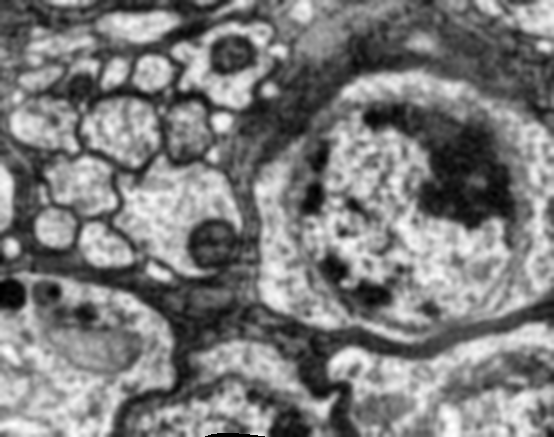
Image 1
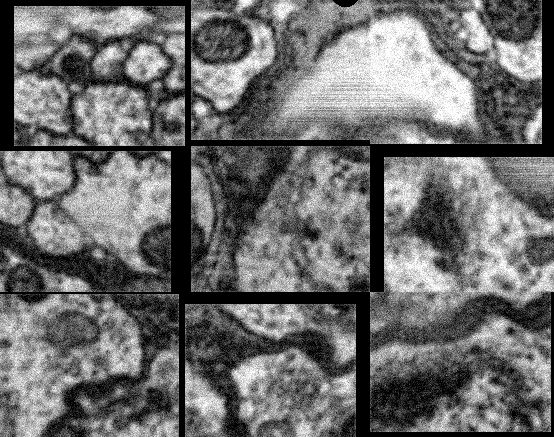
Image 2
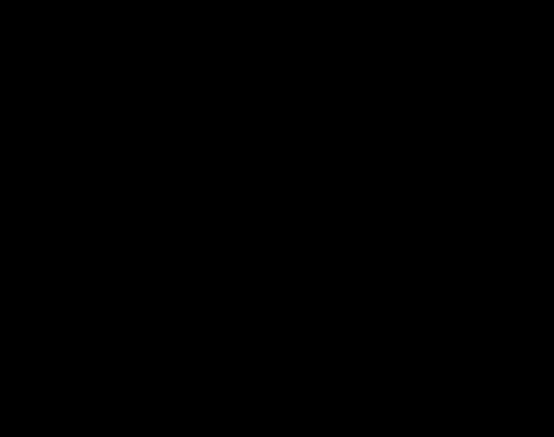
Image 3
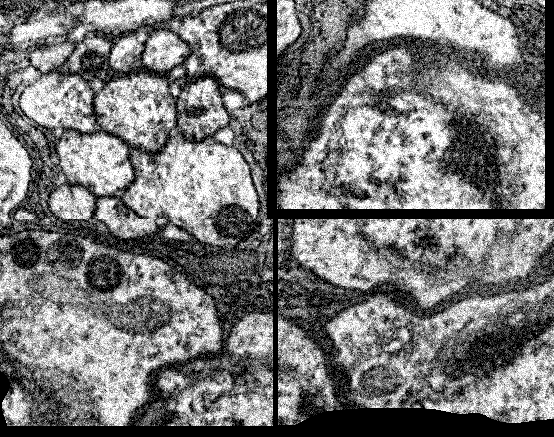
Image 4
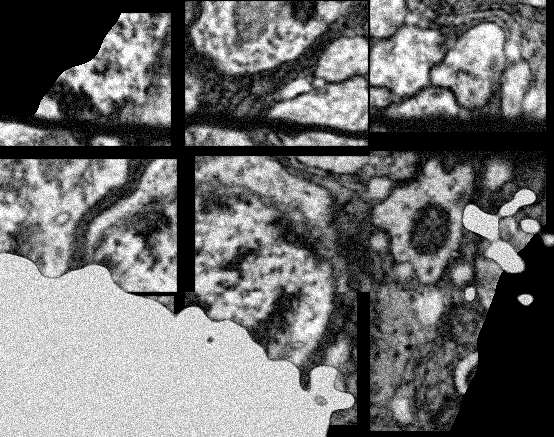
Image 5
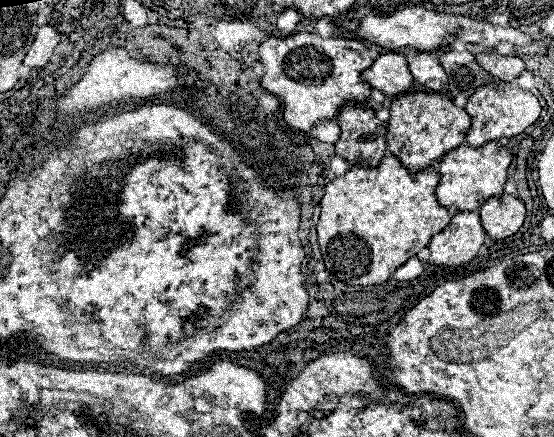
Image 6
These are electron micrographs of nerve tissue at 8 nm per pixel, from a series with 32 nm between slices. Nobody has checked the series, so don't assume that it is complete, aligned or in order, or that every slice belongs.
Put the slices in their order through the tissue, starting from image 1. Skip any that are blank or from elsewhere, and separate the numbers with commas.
1, 5, 6, 4, 2

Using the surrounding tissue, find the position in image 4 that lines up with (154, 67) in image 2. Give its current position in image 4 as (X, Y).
(171, 55)

